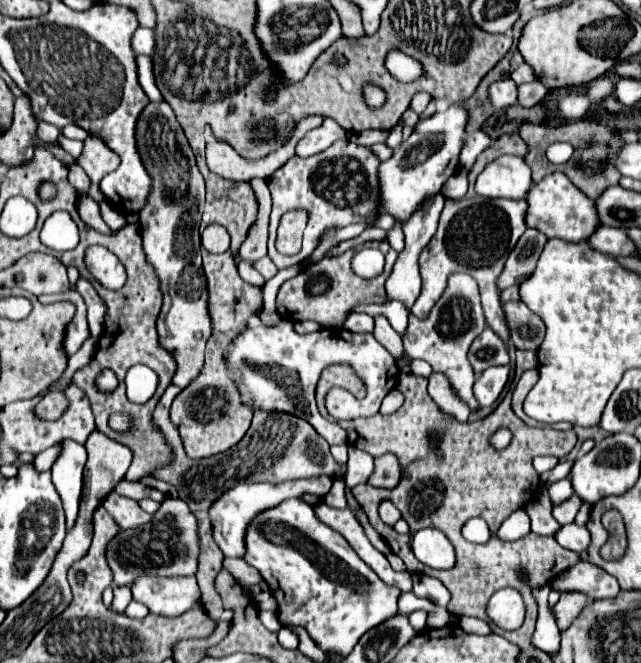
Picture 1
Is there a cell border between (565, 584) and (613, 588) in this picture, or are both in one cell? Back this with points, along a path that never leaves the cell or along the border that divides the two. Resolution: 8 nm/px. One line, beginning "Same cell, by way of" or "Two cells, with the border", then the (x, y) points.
Same cell, by way of (586, 586)

